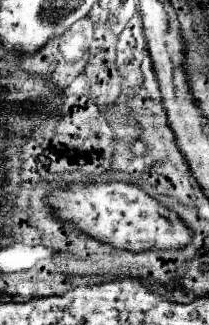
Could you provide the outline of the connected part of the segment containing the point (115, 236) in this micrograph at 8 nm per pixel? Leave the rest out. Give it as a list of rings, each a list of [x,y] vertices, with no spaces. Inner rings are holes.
[[[128,183],[74,185],[66,191],[54,191],[48,197],[48,203],[64,221],[74,223],[80,231],[90,233],[94,239],[110,243],[118,249],[146,251],[152,247],[168,249],[184,247],[190,243],[190,231],[174,211],[164,209],[156,199]]]

